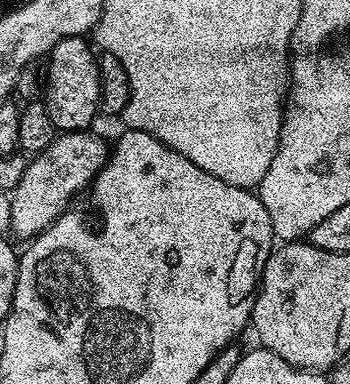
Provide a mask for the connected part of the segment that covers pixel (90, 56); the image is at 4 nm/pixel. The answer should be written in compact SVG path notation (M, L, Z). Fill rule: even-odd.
M84 36L62 38L46 57L42 102L60 134L91 129L92 119L100 112L100 61L86 41Z

